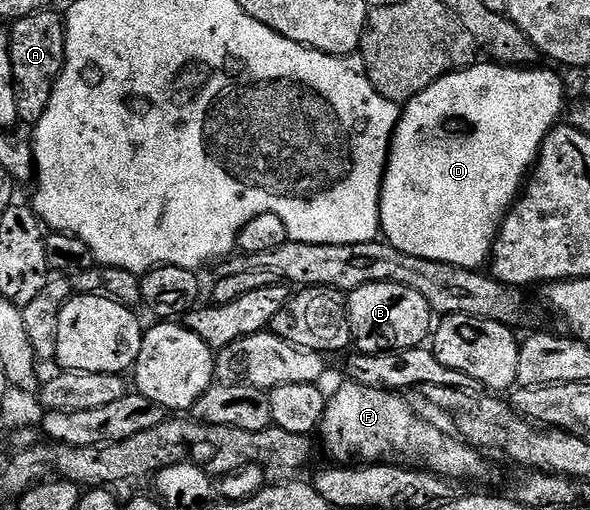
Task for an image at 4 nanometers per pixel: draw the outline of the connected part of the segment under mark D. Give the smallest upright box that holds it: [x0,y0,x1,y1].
[379,61,565,269]

